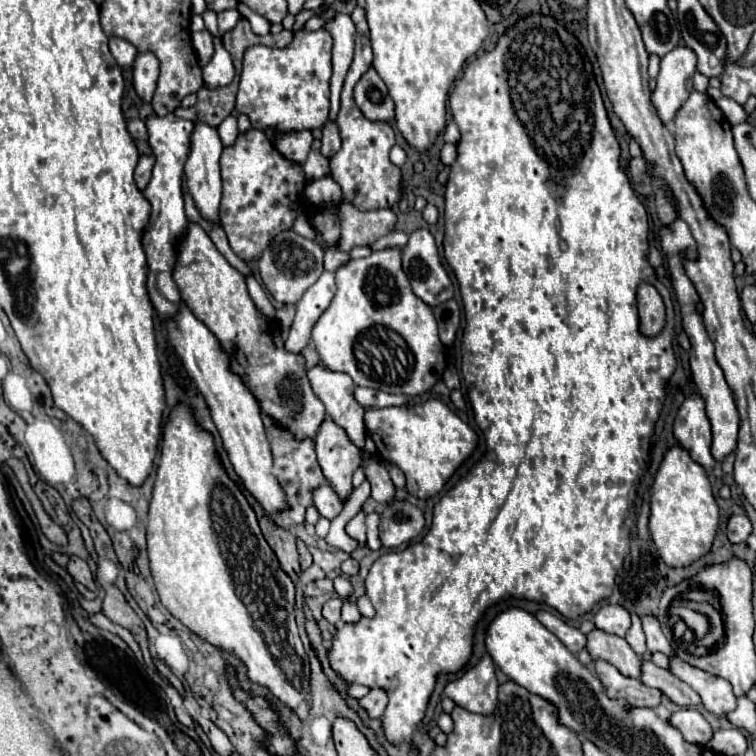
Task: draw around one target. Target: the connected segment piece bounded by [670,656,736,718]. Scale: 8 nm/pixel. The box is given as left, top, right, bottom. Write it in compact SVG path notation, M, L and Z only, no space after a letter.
M678 656L670 660L672 674L678 676L682 682L690 684L702 698L702 706L712 712L714 716L726 716L736 708L736 696L732 692L732 686L728 680L718 678L714 674L708 674L704 670L698 670L686 662L682 662Z

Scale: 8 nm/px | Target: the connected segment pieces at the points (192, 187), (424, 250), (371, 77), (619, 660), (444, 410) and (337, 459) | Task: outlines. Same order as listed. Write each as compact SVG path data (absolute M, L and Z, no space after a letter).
M196 120L192 136L190 136L188 160L184 164L184 184L186 184L188 192L192 194L196 208L202 212L204 218L208 218L212 222L220 222L218 220L218 206L220 206L220 198L222 198L222 180L220 180L220 164L218 164L220 156L222 156L222 142L220 142L216 128Z
M416 230L402 250L402 268L408 276L412 292L430 308L454 296L452 282L440 262L434 236L428 230Z
M370 68L354 86L354 102L368 120L394 120L394 102L388 96L386 84L374 68Z
M592 630L588 634L588 652L594 660L602 658L608 660L612 666L616 666L624 676L628 678L640 678L640 656L628 646L624 638L618 638L614 634L606 634L602 630Z
M426 400L422 404L414 404L414 406L400 406L400 408L368 408L364 414L364 422L366 422L366 430L368 436L374 440L376 444L376 452L382 460L396 464L404 476L406 476L406 490L416 496L416 498L430 498L436 496L442 486L446 484L446 480L454 474L454 470L472 454L472 450L476 448L476 432L464 424L444 402L440 400Z
M330 418L316 434L316 458L336 496L342 502L348 500L352 494L352 474L360 466L360 450Z

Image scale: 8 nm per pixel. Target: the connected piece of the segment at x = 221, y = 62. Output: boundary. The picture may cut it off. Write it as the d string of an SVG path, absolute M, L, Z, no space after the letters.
M214 38L214 54L206 66L202 66L202 80L206 88L220 88L230 84L234 78L234 68L232 68L232 58L224 50L222 40Z

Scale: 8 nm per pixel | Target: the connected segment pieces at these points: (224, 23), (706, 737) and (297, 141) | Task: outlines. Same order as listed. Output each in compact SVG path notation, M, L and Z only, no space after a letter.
M232 8L220 12L220 14L218 14L218 30L220 30L220 34L232 30L232 26L236 26L238 18L240 18L240 14L238 14L236 10L232 10Z
M682 708L672 714L670 724L682 732L682 736L692 742L704 746L712 740L712 726L706 722L706 718L694 710L694 708Z
M308 130L280 134L274 140L274 146L284 154L284 158L288 158L290 162L296 162L296 164L306 162L306 156L310 152L310 144L312 144L312 134Z

